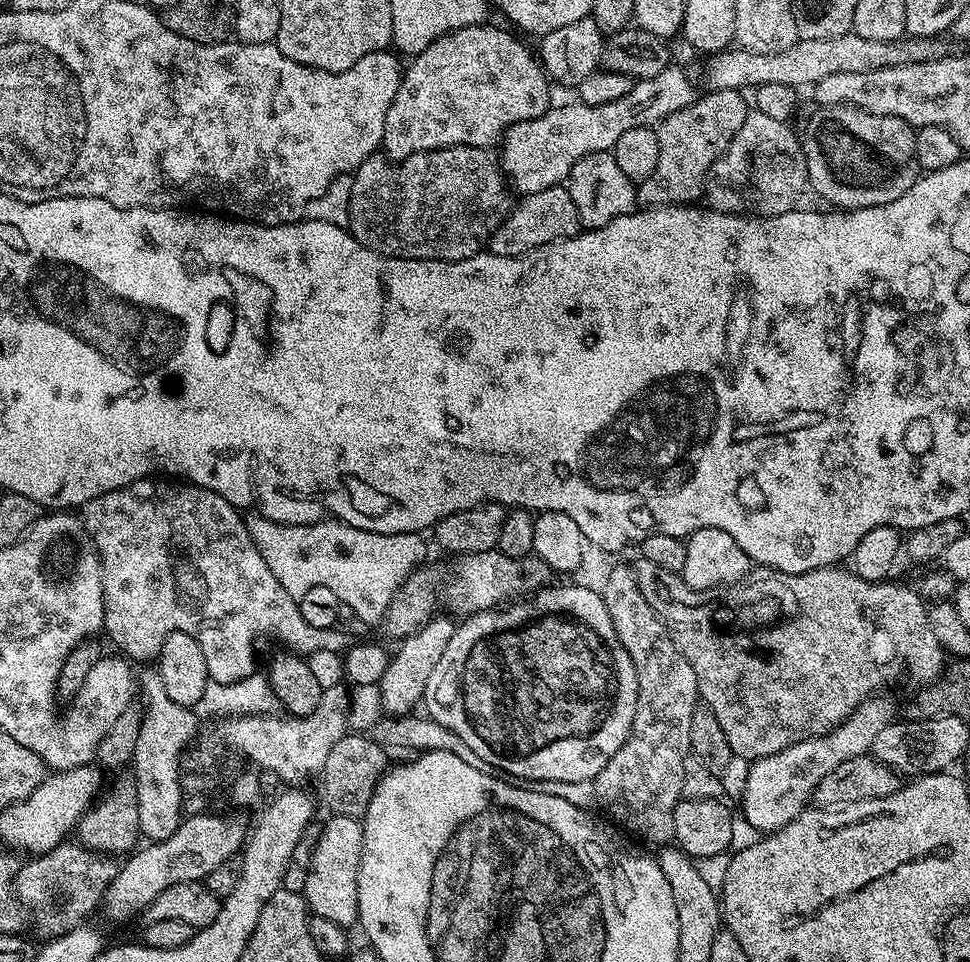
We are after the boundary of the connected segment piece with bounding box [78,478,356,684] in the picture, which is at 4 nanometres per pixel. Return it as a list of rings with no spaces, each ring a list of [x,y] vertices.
[[[149,478],[139,480],[130,486],[122,486],[118,490],[110,490],[110,494],[102,494],[98,498],[90,498],[78,512],[80,523],[84,526],[85,533],[92,540],[93,547],[100,559],[100,581],[104,591],[104,627],[103,631],[117,644],[119,651],[125,657],[136,660],[148,660],[160,655],[160,647],[165,638],[172,632],[190,634],[194,638],[202,654],[205,655],[207,674],[209,681],[215,684],[229,684],[240,681],[255,673],[256,666],[256,642],[260,638],[272,638],[282,644],[287,651],[295,655],[307,656],[314,652],[329,651],[342,654],[348,651],[356,643],[356,638],[350,633],[340,630],[338,626],[314,627],[302,618],[299,601],[286,593],[284,587],[278,582],[277,576],[266,565],[261,552],[254,544],[249,530],[247,530],[245,517],[239,509],[226,502],[216,491],[206,490],[197,484],[187,482],[173,482],[168,478]]]

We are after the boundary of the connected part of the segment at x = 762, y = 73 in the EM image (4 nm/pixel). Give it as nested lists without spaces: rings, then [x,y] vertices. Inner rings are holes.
[[[854,31],[838,34],[838,38],[799,39],[796,45],[785,52],[758,54],[739,46],[709,55],[704,68],[704,80],[711,90],[755,90],[768,83],[782,83],[794,89],[803,89],[803,84],[814,86],[829,74],[866,74],[890,66],[921,64],[940,60],[949,55],[950,48],[944,38],[924,38],[913,42],[908,38],[890,42],[870,42],[870,38],[858,38]]]

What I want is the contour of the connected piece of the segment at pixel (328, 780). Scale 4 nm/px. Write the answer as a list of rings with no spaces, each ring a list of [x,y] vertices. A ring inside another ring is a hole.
[[[346,734],[341,740],[334,742],[334,748],[330,750],[330,754],[326,754],[326,762],[318,773],[321,796],[319,799],[322,804],[324,799],[329,813],[363,817],[377,780],[385,775],[384,755],[386,755],[385,749],[368,740],[364,734]]]

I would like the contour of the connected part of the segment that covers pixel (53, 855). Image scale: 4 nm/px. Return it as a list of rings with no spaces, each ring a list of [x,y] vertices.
[[[65,842],[21,863],[16,875],[16,897],[28,911],[31,927],[36,927],[41,941],[52,940],[83,925],[95,908],[97,911],[104,892],[120,869],[120,864],[112,860],[115,859],[111,855],[91,852],[79,842]]]

